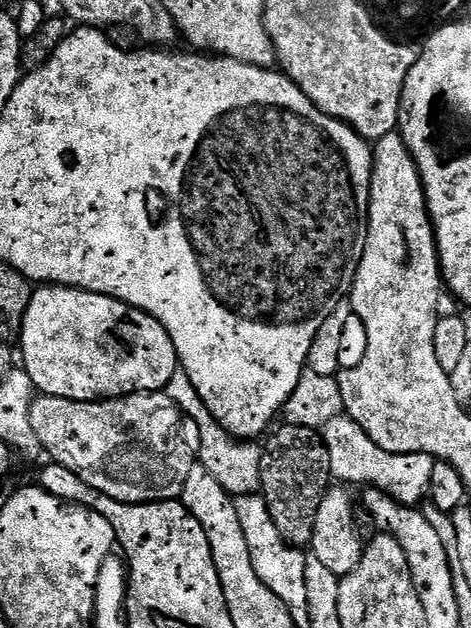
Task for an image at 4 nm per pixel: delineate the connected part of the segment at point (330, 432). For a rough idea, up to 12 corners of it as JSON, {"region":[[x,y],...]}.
{"region":[[345,413],[320,433],[330,473],[402,506],[427,497],[435,459],[380,448]]}

